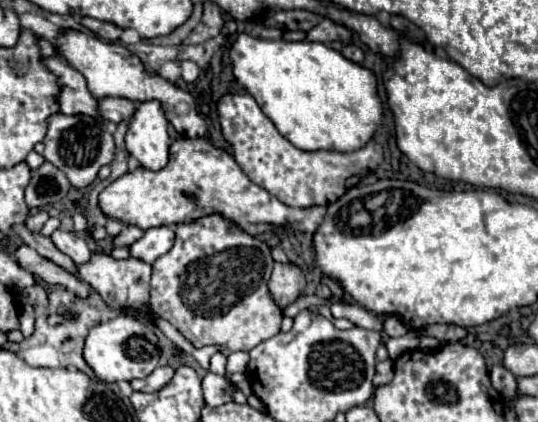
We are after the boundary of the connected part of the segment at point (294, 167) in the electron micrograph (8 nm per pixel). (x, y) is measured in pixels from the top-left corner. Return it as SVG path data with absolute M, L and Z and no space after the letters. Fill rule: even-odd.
M228 93L218 101L218 119L224 139L232 147L232 155L248 179L290 207L330 205L340 199L348 189L356 187L368 173L380 167L382 151L376 141L370 141L364 149L354 153L336 151L302 151L288 143L274 123L262 113L254 97L244 93Z

